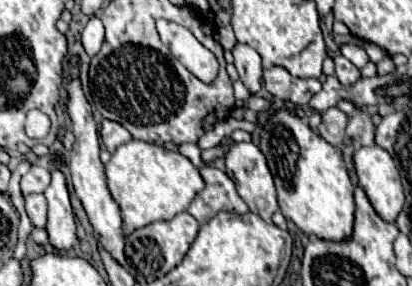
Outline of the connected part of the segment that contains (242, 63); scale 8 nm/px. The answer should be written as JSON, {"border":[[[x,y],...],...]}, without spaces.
{"border":[[[242,43],[234,45],[232,55],[242,83],[250,89],[250,93],[256,93],[260,89],[260,79],[262,79],[260,55],[250,45],[242,45]]]}

